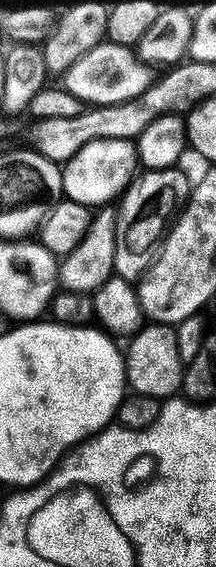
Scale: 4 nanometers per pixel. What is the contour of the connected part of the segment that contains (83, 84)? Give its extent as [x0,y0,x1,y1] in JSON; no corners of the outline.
[62,40,154,106]

